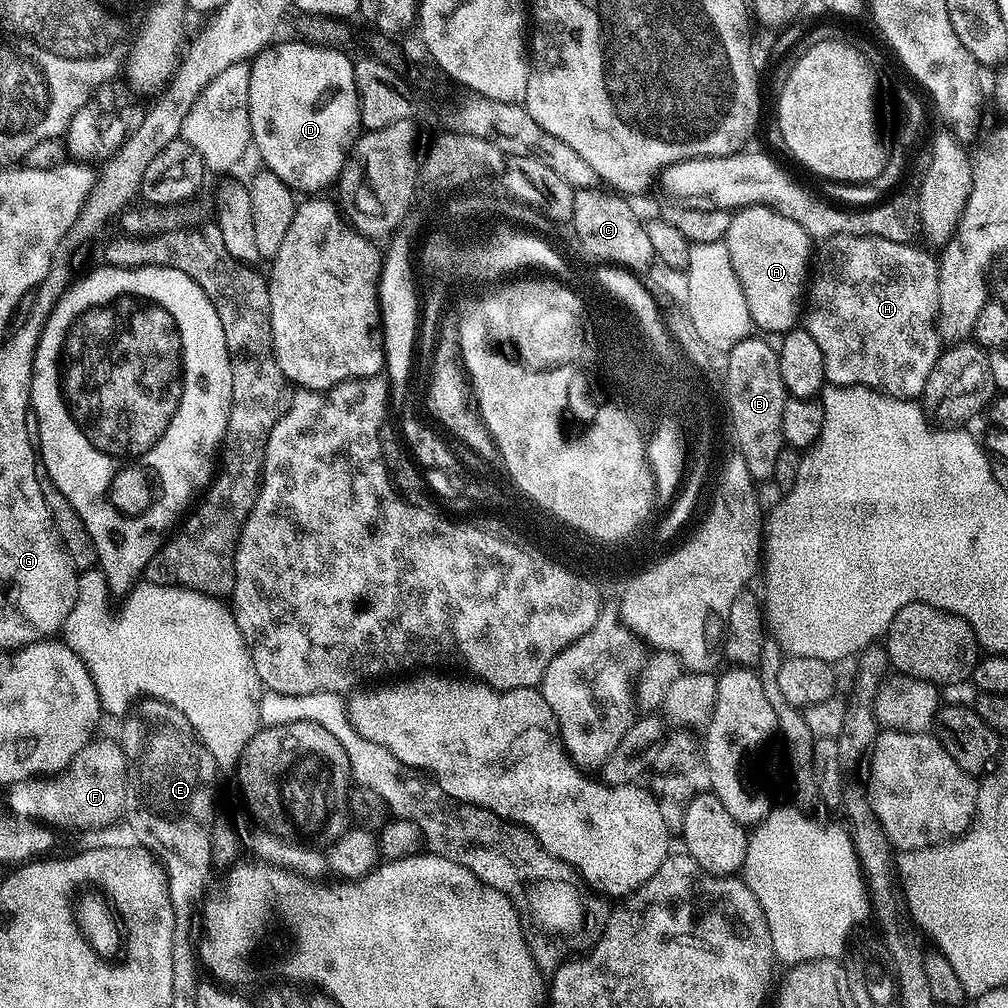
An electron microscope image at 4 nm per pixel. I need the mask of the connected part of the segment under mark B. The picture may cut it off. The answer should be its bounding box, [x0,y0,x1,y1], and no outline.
[722,334,789,482]

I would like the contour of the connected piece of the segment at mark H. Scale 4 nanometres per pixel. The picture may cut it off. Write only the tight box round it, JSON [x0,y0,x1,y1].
[802,234,942,400]

